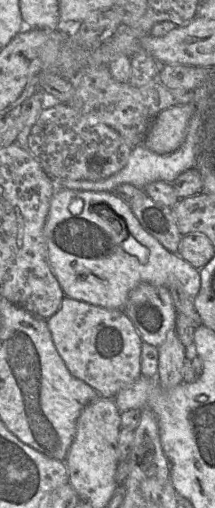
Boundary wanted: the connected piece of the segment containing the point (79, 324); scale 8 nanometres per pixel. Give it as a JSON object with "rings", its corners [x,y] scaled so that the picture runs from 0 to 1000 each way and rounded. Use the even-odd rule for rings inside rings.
{"rings":[[[298,583],[284,602],[274,610],[233,626],[214,628],[219,632],[219,642],[237,654],[247,675],[293,707],[312,726],[330,734],[335,740],[349,744],[363,744],[395,754],[405,754],[414,760],[423,760],[442,770],[456,772],[460,780],[484,781],[484,783],[516,783],[530,785],[530,781],[558,772],[567,766],[605,760],[619,756],[656,738],[656,687],[660,687],[660,675],[665,669],[656,667],[647,656],[628,648],[619,636],[609,630],[595,626],[595,622],[577,616],[572,610],[553,608],[498,608],[484,604],[428,600],[414,596],[400,596],[391,593],[367,593],[349,589],[330,589],[321,585]]]}

